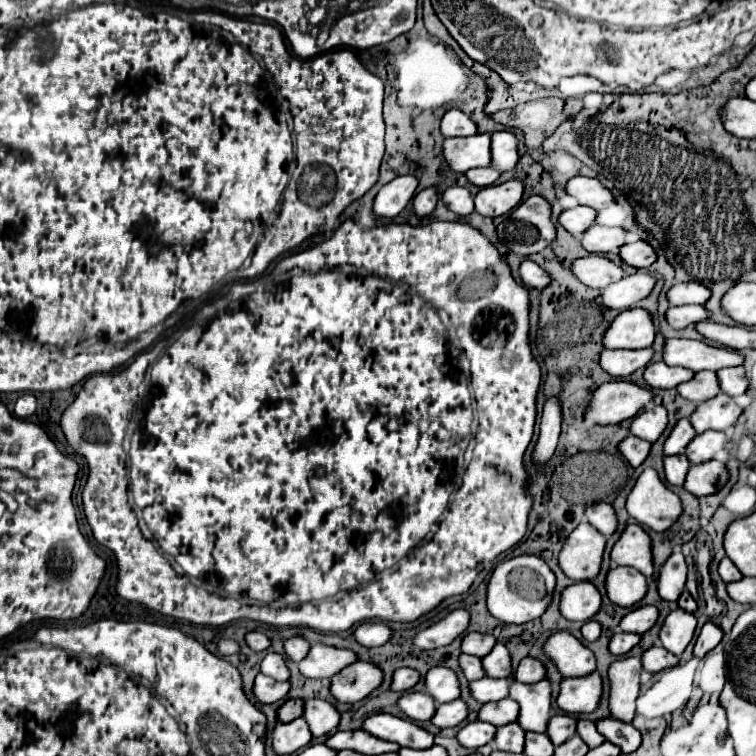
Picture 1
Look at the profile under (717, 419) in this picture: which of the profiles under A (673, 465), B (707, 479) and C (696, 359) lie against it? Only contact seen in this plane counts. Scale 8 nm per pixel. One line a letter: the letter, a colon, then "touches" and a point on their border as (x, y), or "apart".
A: apart
B: apart
C: apart

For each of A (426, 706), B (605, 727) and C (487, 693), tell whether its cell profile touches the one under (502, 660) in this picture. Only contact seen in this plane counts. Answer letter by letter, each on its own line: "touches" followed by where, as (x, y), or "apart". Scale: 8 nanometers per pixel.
A: apart
B: apart
C: touches (494, 677)

